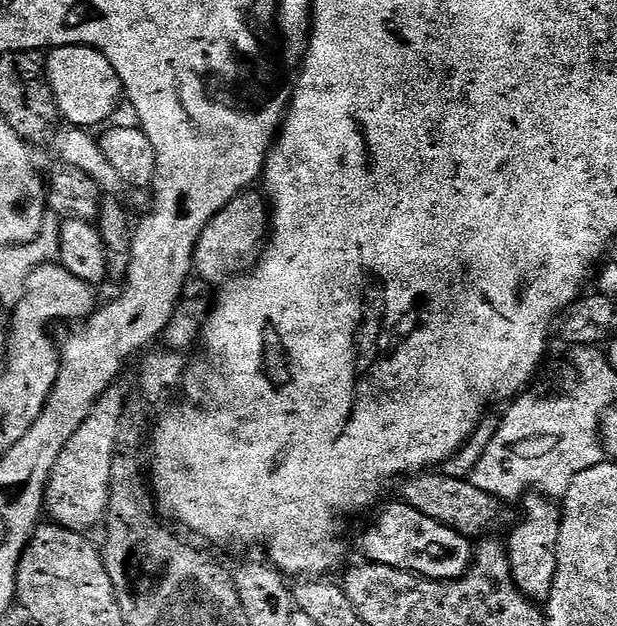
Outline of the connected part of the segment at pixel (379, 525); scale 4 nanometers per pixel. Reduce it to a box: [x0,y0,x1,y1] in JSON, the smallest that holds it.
[360,502,474,581]

